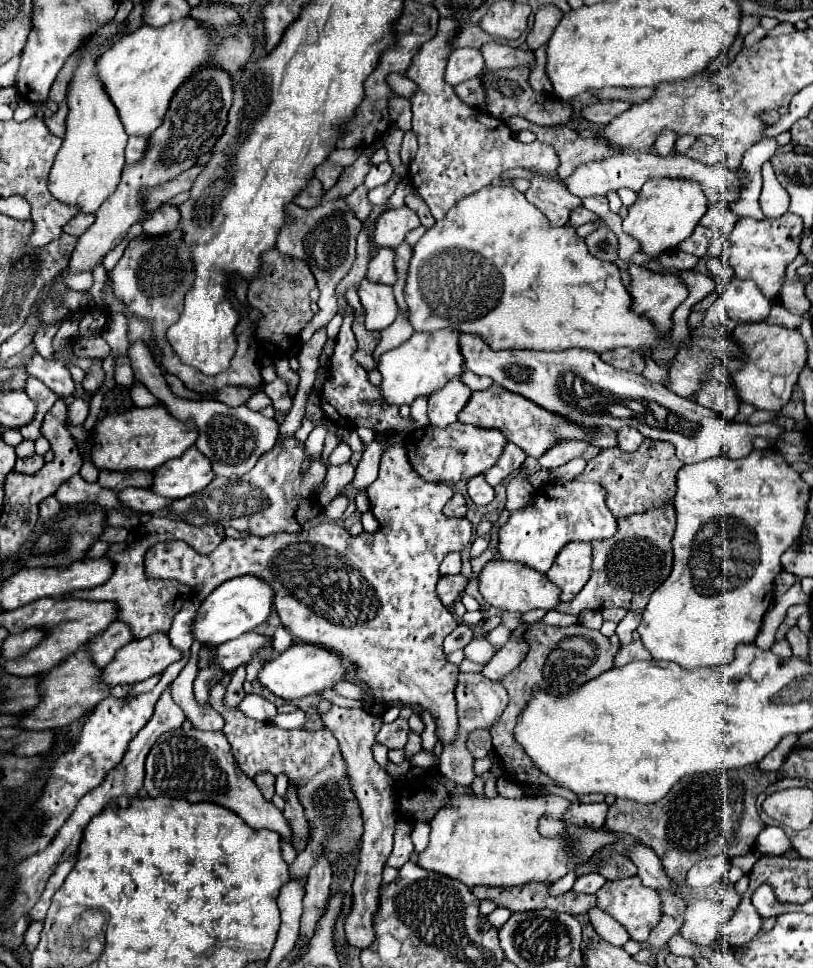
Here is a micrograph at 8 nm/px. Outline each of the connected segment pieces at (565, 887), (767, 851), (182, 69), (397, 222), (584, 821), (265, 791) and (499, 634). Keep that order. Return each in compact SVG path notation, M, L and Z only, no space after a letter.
M568 873L568 875L564 875L562 879L554 881L554 883L550 885L550 895L562 895L562 893L570 891L572 885L574 885L574 879L576 879L574 873Z
M766 825L762 829L762 833L758 833L758 837L756 837L756 847L764 855L782 855L790 849L790 843L780 827Z
M192 17L172 21L164 27L142 25L138 31L122 37L98 61L96 75L104 91L114 103L118 117L128 135L148 137L160 123L168 109L174 91L204 63L214 63L228 73L236 73L254 53L254 37L248 35L246 25L240 29L212 29L198 25Z
M406 205L400 209L384 211L384 213L380 213L380 217L374 223L372 241L378 247L394 249L404 241L406 233L418 225L420 225L418 215L412 209L408 209Z
M572 803L570 811L566 813L568 823L574 825L588 825L588 827L600 827L606 821L606 811L608 805L606 803Z
M258 773L258 777L254 777L254 783L258 785L258 789L262 789L262 795L270 801L274 795L274 775L272 773Z
M498 625L496 629L492 629L492 631L486 635L486 639L494 645L496 651L500 651L500 649L506 645L506 641L510 639L510 629L506 629L504 625Z

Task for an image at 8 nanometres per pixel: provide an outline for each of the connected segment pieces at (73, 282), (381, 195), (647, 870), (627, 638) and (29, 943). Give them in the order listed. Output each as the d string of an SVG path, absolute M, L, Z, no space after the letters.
M86 271L86 273L78 273L78 275L66 275L66 283L70 289L86 293L92 287L92 273Z
M390 179L386 185L368 191L368 201L370 201L372 205L386 205L386 201L388 201L390 195L394 193L394 189L396 189L396 181Z
M636 845L630 849L628 857L638 867L638 877L642 879L642 885L650 889L672 889L670 879L666 877L666 871L662 869L662 861L650 847Z
M628 613L616 627L616 633L620 637L622 645L628 645L632 641L632 631L636 631L636 627L642 621L642 613Z
M30 923L26 935L24 935L24 945L28 951L34 951L36 945L38 945L38 939L40 939L40 931L42 931L42 923Z

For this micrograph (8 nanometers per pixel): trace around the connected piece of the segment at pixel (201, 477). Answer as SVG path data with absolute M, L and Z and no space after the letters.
M190 447L182 457L166 461L162 469L154 469L154 493L170 499L182 499L202 491L214 479L210 461L196 449Z

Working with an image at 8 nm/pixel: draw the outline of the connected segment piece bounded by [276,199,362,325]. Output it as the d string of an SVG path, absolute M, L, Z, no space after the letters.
M344 199L328 201L314 209L302 209L298 205L286 205L290 223L284 225L278 233L276 249L284 255L294 255L306 261L318 281L320 299L318 299L318 321L324 325L336 315L336 285L344 279L356 259L356 237L362 231L362 223L354 217Z

